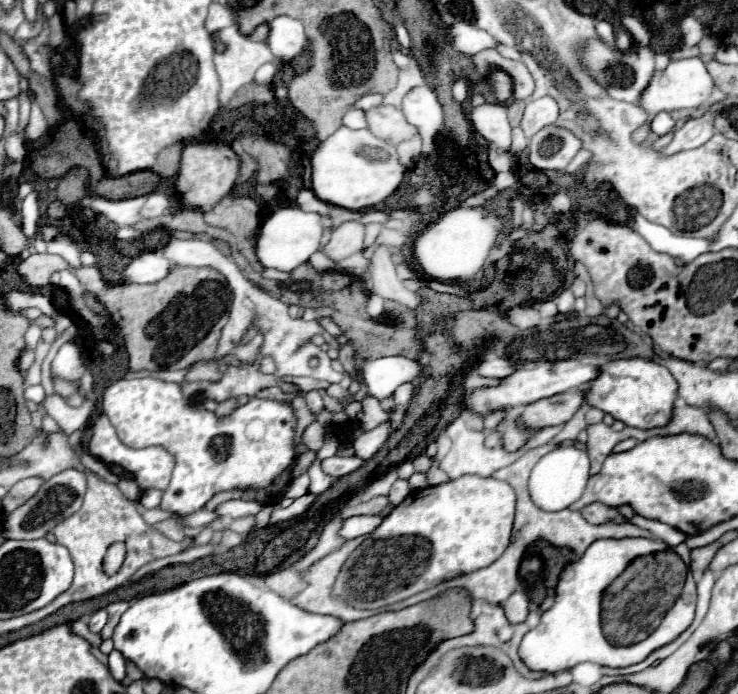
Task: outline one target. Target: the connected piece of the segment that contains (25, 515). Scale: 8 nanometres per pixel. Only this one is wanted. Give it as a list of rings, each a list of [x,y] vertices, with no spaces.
[[[75,468],[63,470],[59,474],[55,474],[53,478],[49,478],[41,490],[29,498],[29,502],[25,502],[23,506],[19,506],[17,510],[13,510],[7,520],[5,520],[5,538],[15,538],[15,540],[31,540],[31,538],[43,538],[53,526],[57,526],[57,522],[65,520],[69,514],[77,512],[81,508],[83,496],[87,490],[87,474]]]

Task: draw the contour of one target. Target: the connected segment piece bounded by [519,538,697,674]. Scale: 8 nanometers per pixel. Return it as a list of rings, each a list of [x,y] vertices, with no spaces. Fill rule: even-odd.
[[[649,538],[600,539],[593,542],[577,562],[569,564],[561,572],[553,608],[549,608],[541,616],[539,624],[531,632],[527,632],[527,636],[523,638],[519,646],[519,656],[525,662],[525,666],[529,670],[549,672],[549,674],[569,670],[581,662],[595,662],[595,664],[609,666],[609,668],[627,668],[627,666],[643,662],[653,650],[673,642],[677,636],[685,632],[689,624],[693,622],[695,602],[697,602],[695,580],[691,572],[673,608],[666,613],[658,628],[649,638],[641,640],[641,644],[611,646],[605,640],[603,630],[601,630],[601,598],[605,590],[609,588],[609,584],[613,582],[613,578],[617,578],[617,574],[621,574],[635,558],[657,554],[661,550],[673,550],[675,554],[681,556],[685,564],[689,564],[689,550],[685,544],[669,546],[663,540],[649,540]]]

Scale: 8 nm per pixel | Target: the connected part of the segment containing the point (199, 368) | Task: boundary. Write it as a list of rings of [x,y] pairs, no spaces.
[[[197,364],[193,370],[189,370],[189,374],[187,374],[187,380],[217,380],[217,378],[221,378],[221,374],[219,374],[219,370],[217,368],[211,368],[211,366],[207,366],[207,364]]]

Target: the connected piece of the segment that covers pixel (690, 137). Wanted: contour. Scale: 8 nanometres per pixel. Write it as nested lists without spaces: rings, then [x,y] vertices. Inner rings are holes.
[[[705,114],[701,118],[687,120],[679,130],[675,130],[673,140],[661,150],[663,156],[671,156],[681,150],[691,150],[705,144],[713,136],[713,116]]]

